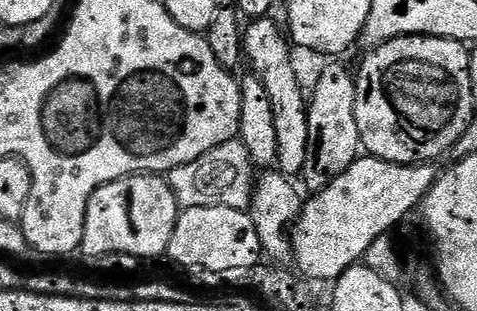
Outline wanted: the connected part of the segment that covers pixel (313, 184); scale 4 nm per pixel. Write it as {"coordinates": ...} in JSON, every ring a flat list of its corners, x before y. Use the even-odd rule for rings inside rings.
{"coordinates":[[340,62,329,63,322,74,312,100,308,101,308,161,304,164,302,180,308,183,307,191,320,192,338,174,346,174,355,160,362,155,362,145,358,134,358,118,356,117,356,78,347,72]]}

